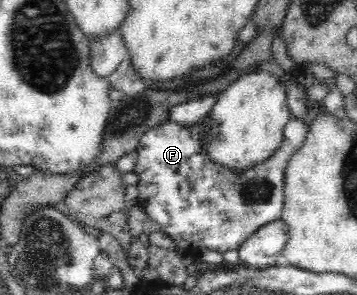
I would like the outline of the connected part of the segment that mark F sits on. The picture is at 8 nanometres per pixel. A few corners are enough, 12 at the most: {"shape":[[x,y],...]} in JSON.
{"shape":[[168,119],[136,149],[138,203],[181,252],[280,220],[308,126],[241,174]]}

